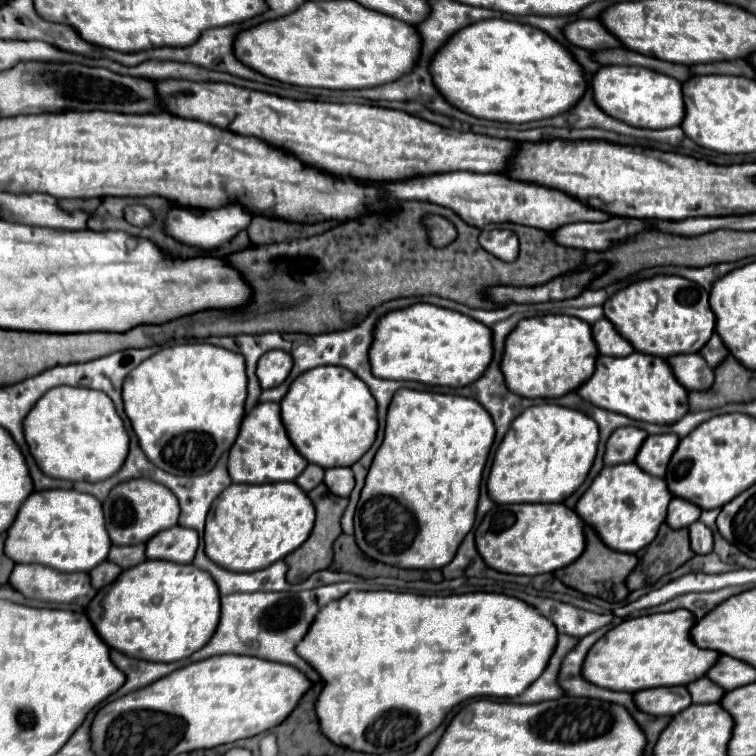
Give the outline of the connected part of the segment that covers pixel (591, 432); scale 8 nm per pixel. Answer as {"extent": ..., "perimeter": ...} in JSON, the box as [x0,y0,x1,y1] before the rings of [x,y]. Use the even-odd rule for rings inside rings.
{"extent":[488,404,598,504],"perimeter":[[[558,404],[526,408],[500,442],[488,476],[488,496],[496,504],[564,502],[588,476],[598,448],[598,424],[586,414]]]}

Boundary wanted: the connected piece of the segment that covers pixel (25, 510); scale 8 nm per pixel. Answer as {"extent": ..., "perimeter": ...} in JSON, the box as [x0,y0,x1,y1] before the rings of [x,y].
{"extent":[4,488,110,572],"perimeter":[[[54,488],[32,492],[26,498],[8,528],[4,554],[16,564],[46,564],[60,572],[90,572],[106,560],[110,546],[100,502],[90,494]]]}

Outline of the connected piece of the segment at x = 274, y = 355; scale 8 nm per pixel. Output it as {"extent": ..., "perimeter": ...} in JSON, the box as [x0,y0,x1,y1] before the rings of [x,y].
{"extent":[256,352,290,388],"perimeter":[[[266,352],[266,356],[262,356],[258,360],[256,366],[256,376],[260,380],[262,388],[274,388],[278,384],[282,384],[288,374],[290,374],[290,356],[286,356],[286,352]]]}

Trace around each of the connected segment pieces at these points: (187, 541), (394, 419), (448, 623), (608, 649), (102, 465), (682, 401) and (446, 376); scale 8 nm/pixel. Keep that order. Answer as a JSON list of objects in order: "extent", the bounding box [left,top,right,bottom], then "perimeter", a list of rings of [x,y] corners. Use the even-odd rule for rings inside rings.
[{"extent":[146,526,198,564],"perimeter":[[[174,526],[154,534],[146,542],[146,556],[156,560],[170,560],[180,564],[190,564],[198,548],[198,532],[192,528]]]},{"extent":[354,390,494,569],"perimeter":[[[396,390],[384,440],[368,470],[354,516],[360,550],[372,560],[402,569],[444,568],[474,524],[478,488],[494,434],[490,414],[472,398]]]},{"extent":[296,590,558,754],"perimeter":[[[378,590],[378,592],[348,592],[340,600],[334,600],[326,606],[322,606],[310,624],[306,636],[296,646],[296,654],[304,658],[324,680],[324,688],[318,694],[316,700],[316,716],[322,734],[332,740],[338,746],[346,746],[350,750],[358,752],[370,752],[370,754],[384,754],[390,750],[404,750],[414,746],[422,736],[430,734],[434,728],[438,728],[446,716],[456,704],[470,700],[470,698],[514,698],[522,694],[536,678],[542,668],[546,668],[546,660],[550,660],[550,648],[554,648],[558,632],[554,632],[554,624],[546,620],[540,612],[534,612],[534,608],[526,606],[522,600],[494,594],[494,592],[470,592],[470,594],[452,594],[452,596],[420,596],[410,592],[390,592],[390,590]]]},{"extent":[582,610,718,692],"perimeter":[[[688,610],[622,620],[588,650],[582,664],[582,678],[600,688],[620,692],[638,692],[658,686],[686,686],[702,678],[718,656],[714,650],[700,650],[690,640],[690,628],[694,622],[696,620]]]},{"extent":[24,386,128,480],"perimeter":[[[58,386],[46,392],[24,420],[24,438],[38,468],[60,480],[106,480],[114,476],[128,452],[128,434],[112,400],[100,390]]]},{"extent":[578,352,688,424],"perimeter":[[[640,352],[624,358],[598,356],[596,372],[578,394],[598,408],[652,424],[674,424],[688,412],[688,390],[676,380],[668,360]]]},{"extent":[370,304,494,386],"perimeter":[[[414,304],[388,312],[376,324],[370,348],[372,374],[388,380],[416,380],[434,386],[468,386],[476,382],[494,356],[492,330],[482,322],[432,304]]]}]

